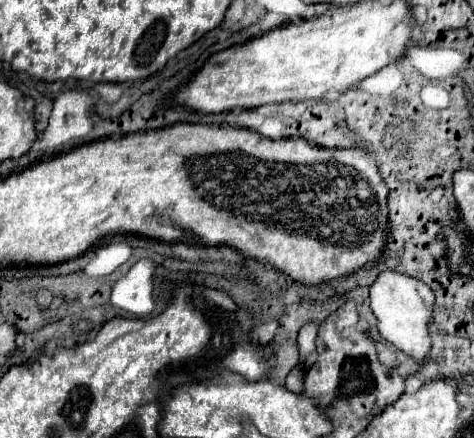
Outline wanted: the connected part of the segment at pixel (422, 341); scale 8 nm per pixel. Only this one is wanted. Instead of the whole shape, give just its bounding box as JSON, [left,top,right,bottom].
[370,273,434,365]

